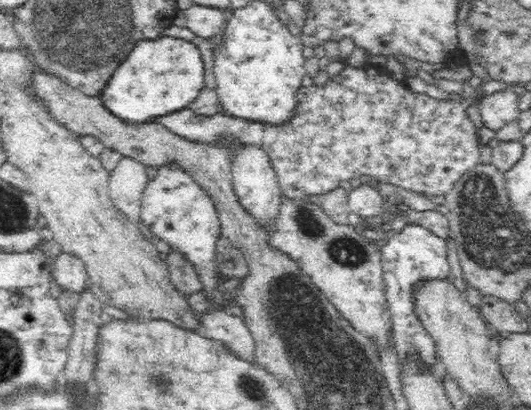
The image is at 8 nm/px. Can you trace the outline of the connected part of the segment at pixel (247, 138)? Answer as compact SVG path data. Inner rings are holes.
M349 65L336 76L330 78L323 86L300 86L299 89L295 91L295 100L297 103L296 109L293 110L293 117L289 118L287 122L281 122L279 125L234 118L224 113L213 115L213 117L202 117L201 115L195 115L195 113L188 108L153 118L151 119L151 122L165 126L169 131L175 133L175 135L187 138L189 141L215 141L215 137L219 137L220 134L226 134L226 137L229 137L229 146L233 149L240 145L261 145L262 148L270 154L272 168L277 175L281 193L286 194L289 198L310 197L316 199L321 194L335 191L339 187L338 184L341 183L341 181L348 181L353 178L361 177L361 175L369 175L369 177L375 177L379 182L382 181L383 183L407 189L407 191L424 194L427 197L438 200L439 198L447 196L447 193L453 189L461 177L479 164L479 157L477 157L475 153L463 151L463 145L465 145L464 136L469 137L471 133L475 133L475 120L477 119L476 110L478 110L481 102L473 104L473 101L467 101L466 99L438 100L431 98L428 94L415 93L409 90L404 83L389 77L389 75L379 75L379 73L375 73L375 71L369 71L369 68L360 69Z

